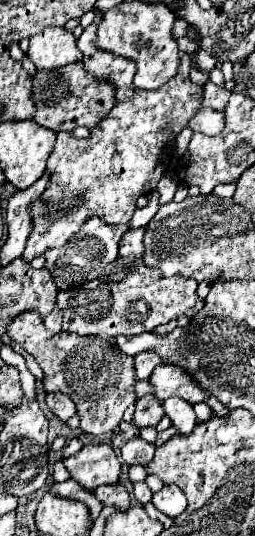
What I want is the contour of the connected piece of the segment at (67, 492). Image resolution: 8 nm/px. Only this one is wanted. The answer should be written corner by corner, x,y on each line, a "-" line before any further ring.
68,479
68,481
64,481
64,483
54,483
54,485
50,487
50,493
54,493
56,497
78,499
78,501
86,503
88,509
90,509
90,513
92,513
92,519
96,519
96,515
98,515
100,509
102,509
102,505
100,505
100,501
94,497
94,493
82,489
82,487
80,487
76,481
72,481
72,479

